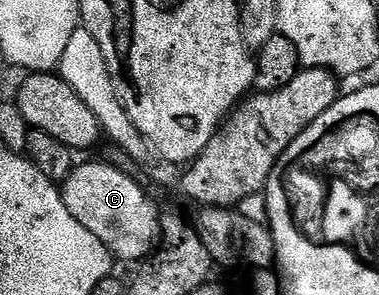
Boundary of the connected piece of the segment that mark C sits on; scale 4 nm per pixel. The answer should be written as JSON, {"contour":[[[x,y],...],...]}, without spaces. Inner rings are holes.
{"contour":[[[108,162],[78,163],[73,173],[60,185],[61,197],[67,210],[71,210],[71,214],[75,214],[75,218],[83,222],[83,226],[87,226],[87,230],[91,230],[91,234],[103,242],[103,246],[107,246],[110,256],[118,261],[141,262],[154,251],[159,240],[157,208],[125,170]]]}

